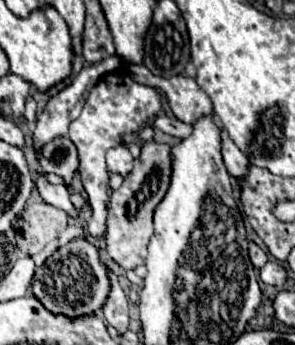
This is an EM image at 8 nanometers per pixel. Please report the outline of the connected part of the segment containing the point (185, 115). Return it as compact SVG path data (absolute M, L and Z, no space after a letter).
M130 65L130 73L136 81L142 81L144 85L152 85L160 89L166 95L172 113L180 121L196 123L200 117L206 117L206 115L214 117L210 97L196 85L194 79L184 75L170 77L170 79L154 77L144 65Z

